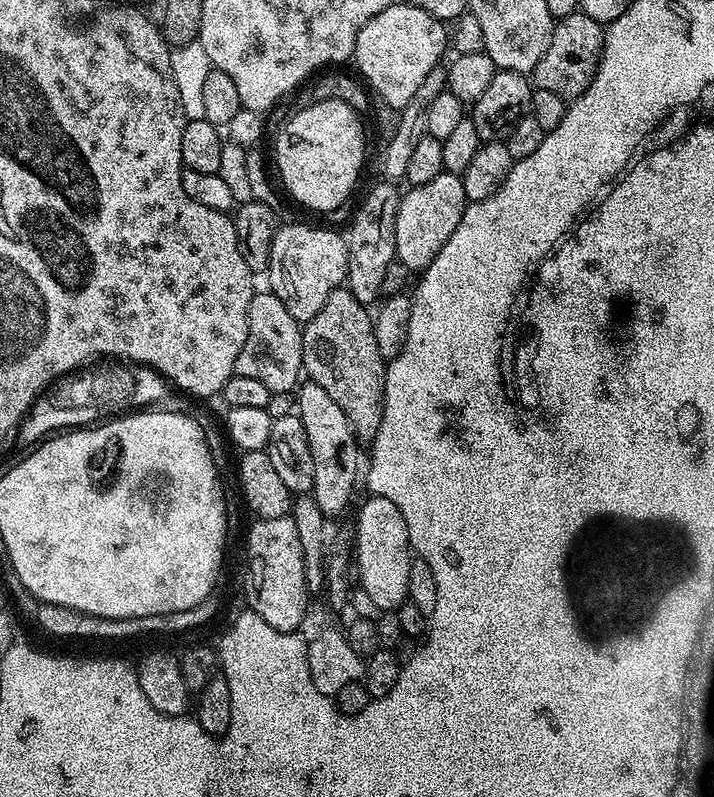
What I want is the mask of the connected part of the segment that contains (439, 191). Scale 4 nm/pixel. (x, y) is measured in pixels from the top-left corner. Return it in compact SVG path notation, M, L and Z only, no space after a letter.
M443 170L436 177L430 178L425 184L418 184L407 189L409 192L399 197L398 203L395 205L396 217L390 220L390 228L392 224L391 243L396 243L395 259L400 261L409 270L423 270L427 268L438 254L438 250L442 250L442 246L450 238L450 234L454 232L458 226L458 222L462 222L462 214L466 207L464 199L464 183L459 175L456 176L449 170Z

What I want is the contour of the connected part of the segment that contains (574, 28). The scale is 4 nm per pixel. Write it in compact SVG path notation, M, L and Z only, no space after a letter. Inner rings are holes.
M579 10L568 16L559 17L553 23L550 46L546 54L538 58L538 66L530 74L530 80L536 88L550 90L551 93L571 102L582 95L596 77L596 67L600 65L600 56L604 52L604 33L601 21L590 18Z

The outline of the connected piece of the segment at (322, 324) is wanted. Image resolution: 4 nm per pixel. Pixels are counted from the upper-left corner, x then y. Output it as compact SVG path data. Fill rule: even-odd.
M341 286L332 291L318 314L302 328L302 362L307 379L322 386L322 390L338 402L342 414L354 425L357 437L365 442L375 437L384 406L386 360L378 350L373 323L369 309L360 304L347 287Z

